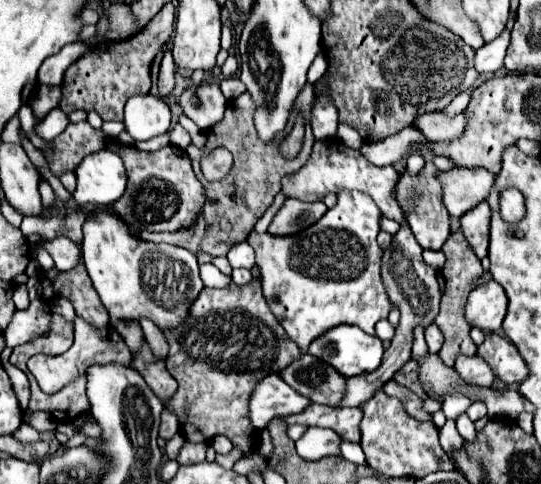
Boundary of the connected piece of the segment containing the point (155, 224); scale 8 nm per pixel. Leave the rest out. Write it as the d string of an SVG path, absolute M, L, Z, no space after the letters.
M135 146L119 148L119 156L127 168L129 184L125 194L113 204L117 216L135 232L175 232L191 226L205 202L201 182L195 178L187 152L177 146L165 146L157 152L141 152Z

